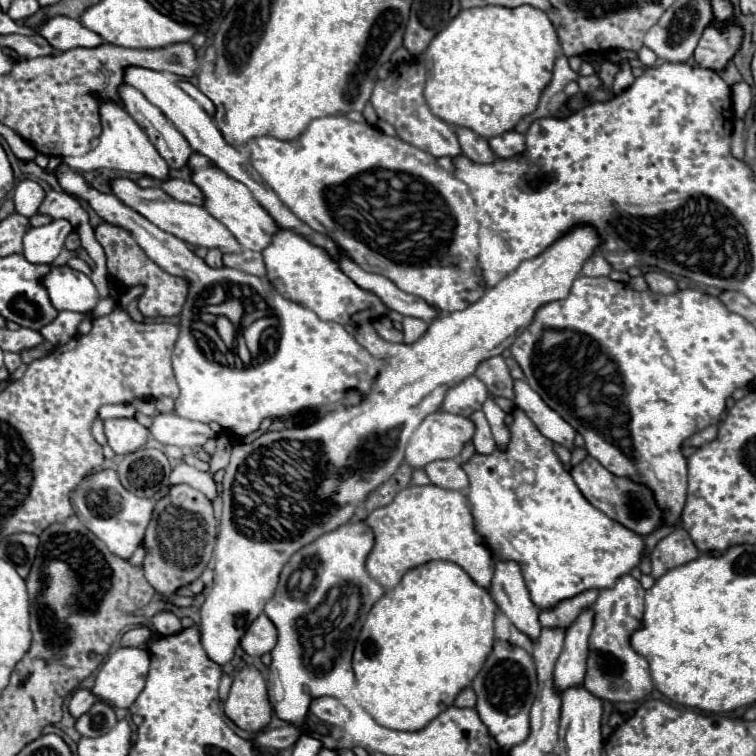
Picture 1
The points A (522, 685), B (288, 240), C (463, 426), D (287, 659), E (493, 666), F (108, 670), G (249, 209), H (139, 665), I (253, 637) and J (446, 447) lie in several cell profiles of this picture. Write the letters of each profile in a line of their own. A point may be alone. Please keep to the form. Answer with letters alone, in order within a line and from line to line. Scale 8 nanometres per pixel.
A E
B
C J
D
F H
G
I

